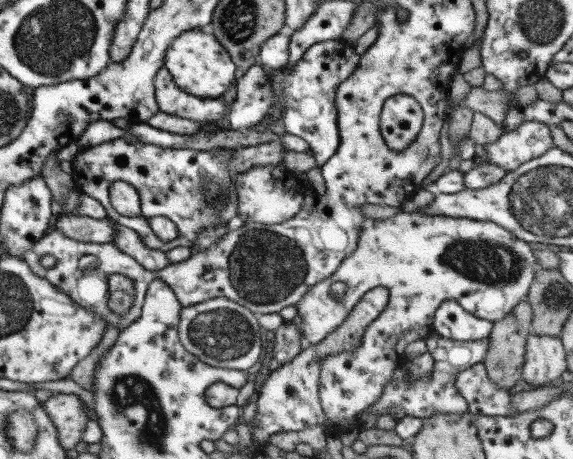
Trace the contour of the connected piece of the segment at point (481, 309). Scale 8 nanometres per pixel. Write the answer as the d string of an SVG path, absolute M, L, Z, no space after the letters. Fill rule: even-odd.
M401 210L399 214L385 220L365 218L359 226L359 238L353 252L349 256L345 254L339 268L329 278L311 286L311 290L301 298L301 302L297 302L297 312L303 318L301 330L305 346L319 346L329 334L333 334L333 330L337 330L339 324L343 324L343 320L347 320L349 312L357 306L365 292L373 288L389 290L389 302L385 310L371 324L367 324L359 346L355 346L353 350L323 354L319 362L317 392L327 420L325 430L335 434L335 430L341 430L347 424L355 424L357 416L369 410L381 398L385 386L389 386L389 382L393 380L395 370L399 370L407 362L405 346L425 338L431 332L433 314L443 302L455 300L469 314L487 322L499 322L529 296L529 286L535 282L537 270L541 270L541 266L535 256L535 250L529 248L529 242L515 238L509 230L501 228L495 222L479 222L475 218L453 218L445 214L427 214L423 210ZM335 282L345 284L343 296L331 296L331 284Z

